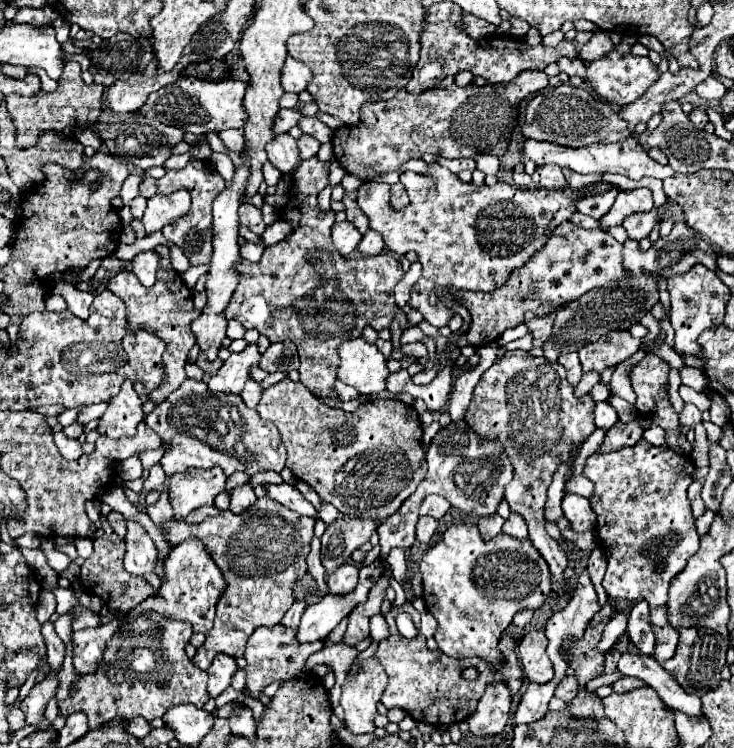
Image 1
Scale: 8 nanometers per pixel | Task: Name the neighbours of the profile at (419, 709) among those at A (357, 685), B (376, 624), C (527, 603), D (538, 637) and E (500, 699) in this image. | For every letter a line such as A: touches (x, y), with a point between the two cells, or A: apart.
A: touches (385, 673)
B: touches (387, 627)
C: touches (478, 657)
D: touches (519, 660)
E: touches (484, 691)

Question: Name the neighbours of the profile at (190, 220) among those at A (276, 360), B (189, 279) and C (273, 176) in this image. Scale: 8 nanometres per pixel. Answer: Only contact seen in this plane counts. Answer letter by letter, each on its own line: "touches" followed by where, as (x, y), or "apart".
A: apart
B: touches (199, 265)
C: apart

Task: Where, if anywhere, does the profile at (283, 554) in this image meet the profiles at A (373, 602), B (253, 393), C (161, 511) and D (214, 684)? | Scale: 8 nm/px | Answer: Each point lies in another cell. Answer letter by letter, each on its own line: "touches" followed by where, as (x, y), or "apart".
A: apart
B: apart
C: touches (165, 521)
D: touches (220, 653)

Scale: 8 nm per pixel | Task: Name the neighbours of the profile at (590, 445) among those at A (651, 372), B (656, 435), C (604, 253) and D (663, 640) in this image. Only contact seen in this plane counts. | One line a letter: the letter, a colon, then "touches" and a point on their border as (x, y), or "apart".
A: apart
B: apart
C: apart
D: touches (585, 462)

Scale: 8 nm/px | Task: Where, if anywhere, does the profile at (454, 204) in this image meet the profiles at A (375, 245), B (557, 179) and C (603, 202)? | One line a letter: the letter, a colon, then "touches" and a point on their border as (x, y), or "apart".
A: touches (379, 235)
B: touches (551, 188)
C: touches (576, 201)

